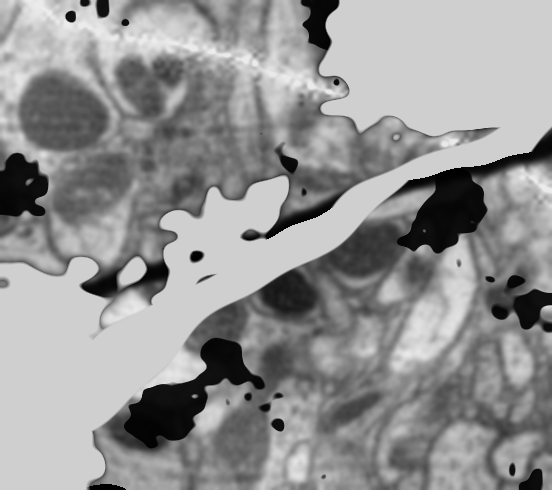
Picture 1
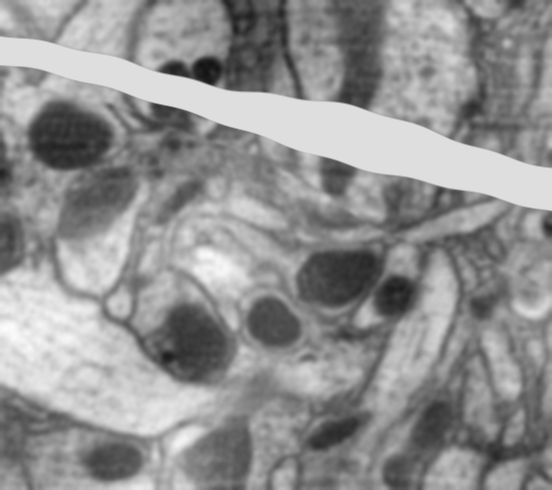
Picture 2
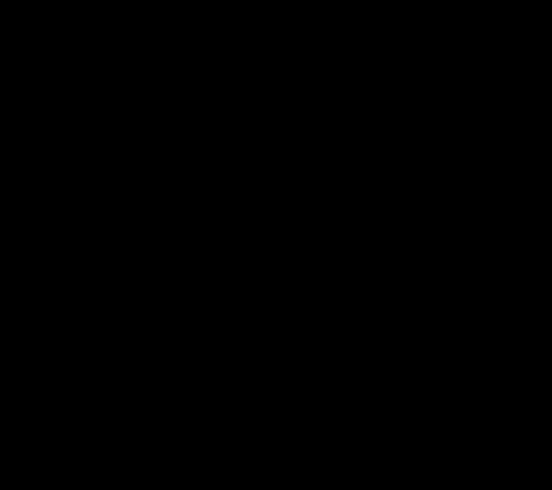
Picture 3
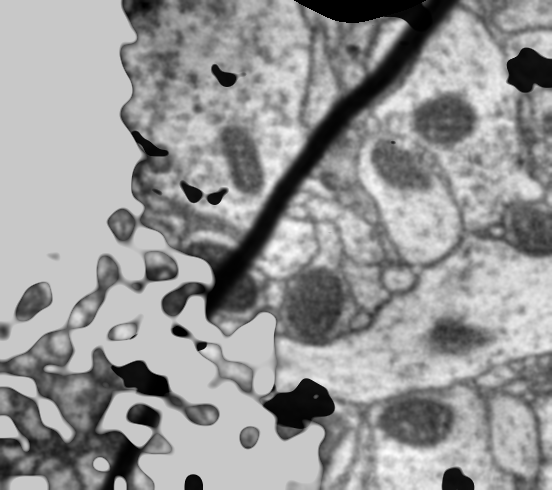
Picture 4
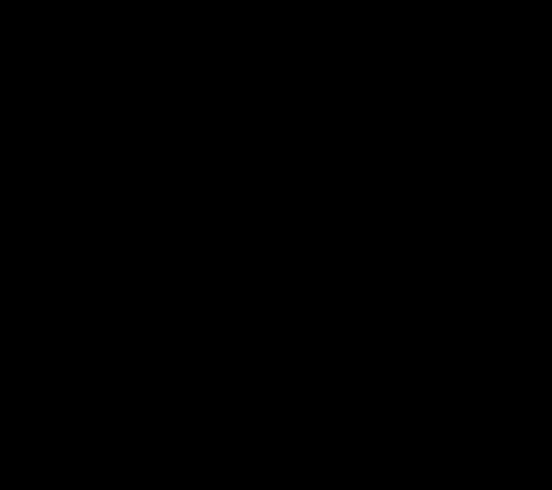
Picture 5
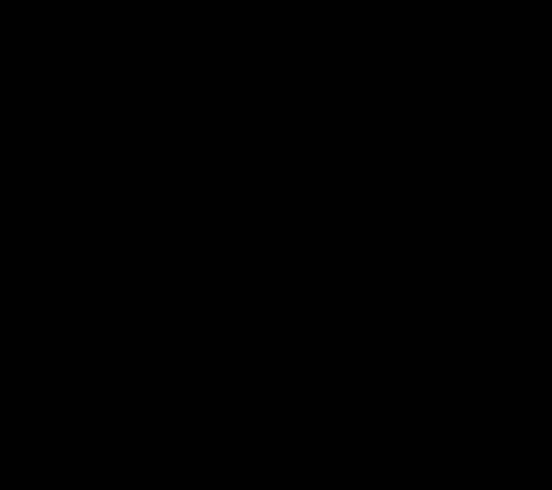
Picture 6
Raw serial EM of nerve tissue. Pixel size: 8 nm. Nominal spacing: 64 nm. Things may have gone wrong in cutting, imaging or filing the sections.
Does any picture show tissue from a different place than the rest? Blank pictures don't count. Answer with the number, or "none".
none

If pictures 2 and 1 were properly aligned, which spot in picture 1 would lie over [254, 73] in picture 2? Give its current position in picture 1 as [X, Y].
[215, 79]

